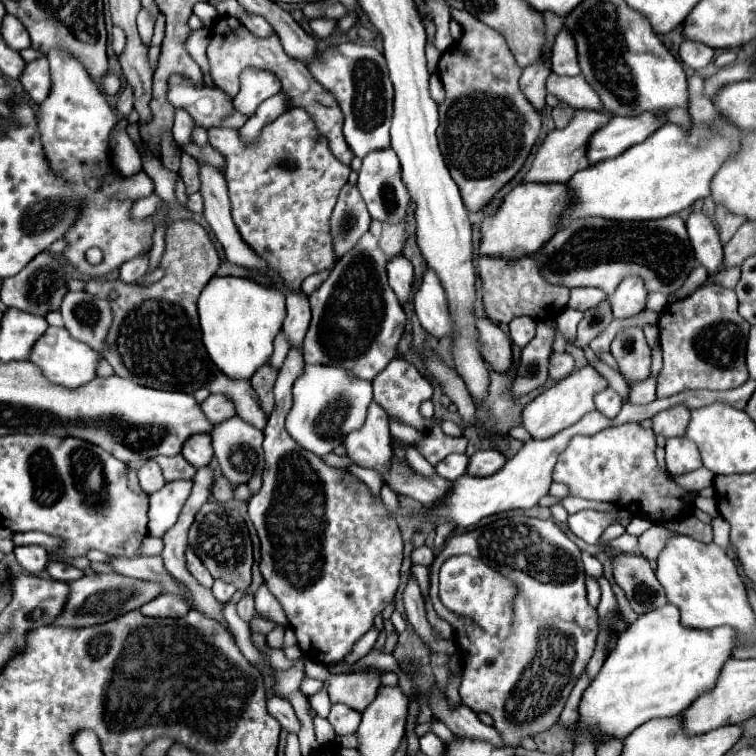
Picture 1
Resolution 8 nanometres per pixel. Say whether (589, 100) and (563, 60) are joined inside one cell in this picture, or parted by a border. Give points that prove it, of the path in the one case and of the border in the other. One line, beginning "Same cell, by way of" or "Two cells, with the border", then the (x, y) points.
Two cells, with the border (552, 72), (555, 72), (557, 75), (571, 77), (582, 74)

